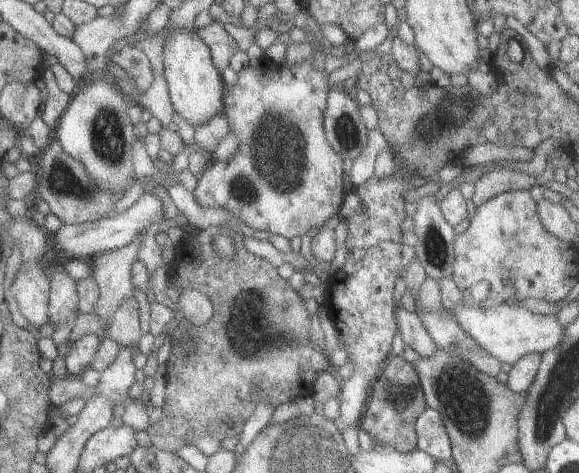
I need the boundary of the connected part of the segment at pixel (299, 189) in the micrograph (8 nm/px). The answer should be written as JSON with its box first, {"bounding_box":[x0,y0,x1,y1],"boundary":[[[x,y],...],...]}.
{"bounding_box":[192,56,345,240],"boundary":[[[262,56],[256,65],[248,64],[247,67],[239,69],[237,79],[233,85],[224,85],[222,92],[222,117],[228,124],[229,132],[238,140],[238,147],[233,156],[225,161],[213,159],[210,165],[201,173],[195,188],[192,190],[193,198],[202,207],[213,207],[226,209],[231,215],[235,215],[251,229],[264,230],[270,235],[276,234],[283,236],[287,240],[303,236],[311,227],[319,229],[325,225],[327,220],[338,213],[341,201],[345,195],[342,185],[342,158],[329,146],[322,131],[322,114],[328,93],[328,73],[324,70],[313,68],[309,59],[301,63],[273,63],[266,56]]]}

